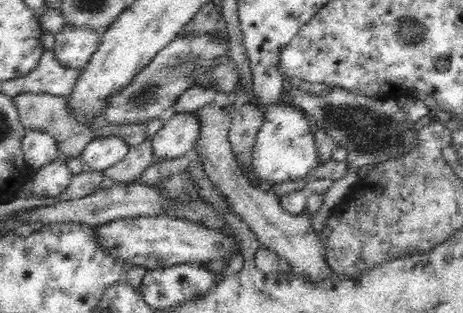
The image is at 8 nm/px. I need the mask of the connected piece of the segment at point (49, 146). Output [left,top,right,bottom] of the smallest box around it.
[22,129,64,170]

